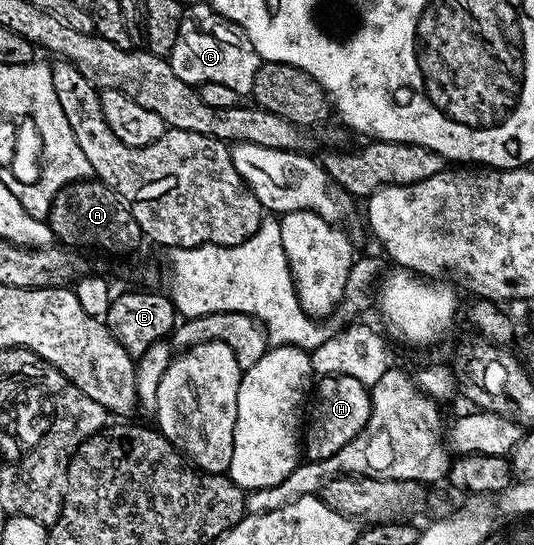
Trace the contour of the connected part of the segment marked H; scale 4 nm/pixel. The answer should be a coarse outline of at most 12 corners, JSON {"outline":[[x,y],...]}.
{"outline":[[323,374],[304,431],[309,461],[333,457],[366,427],[369,386]]}

